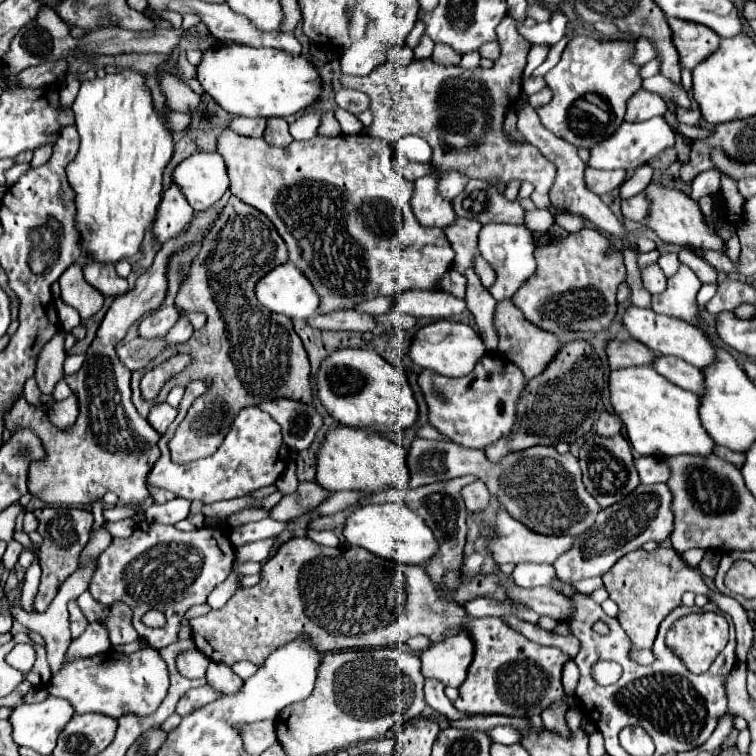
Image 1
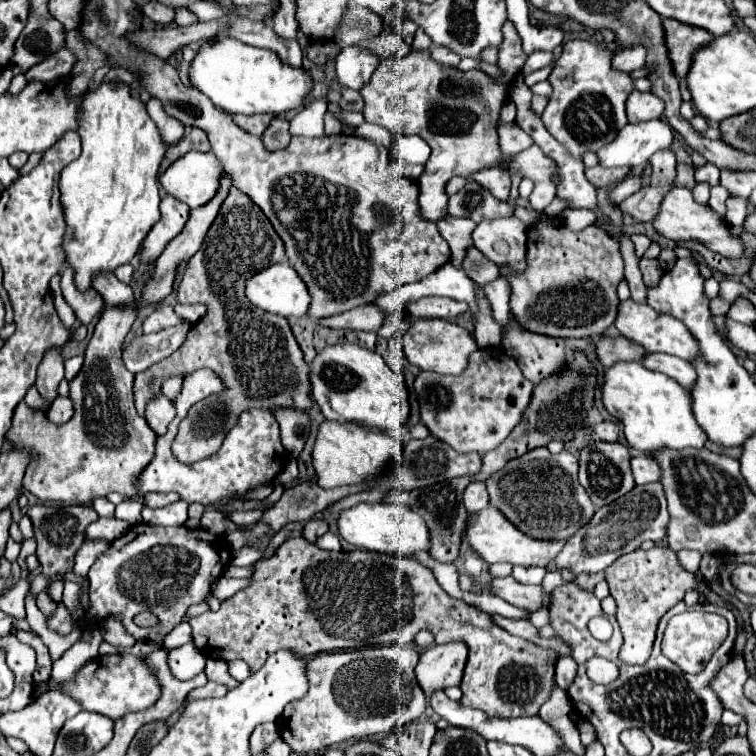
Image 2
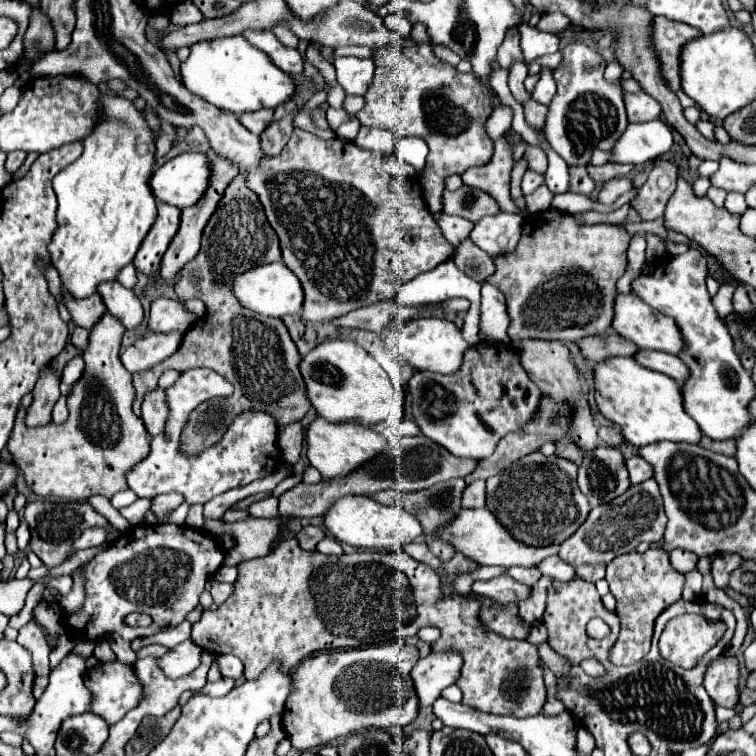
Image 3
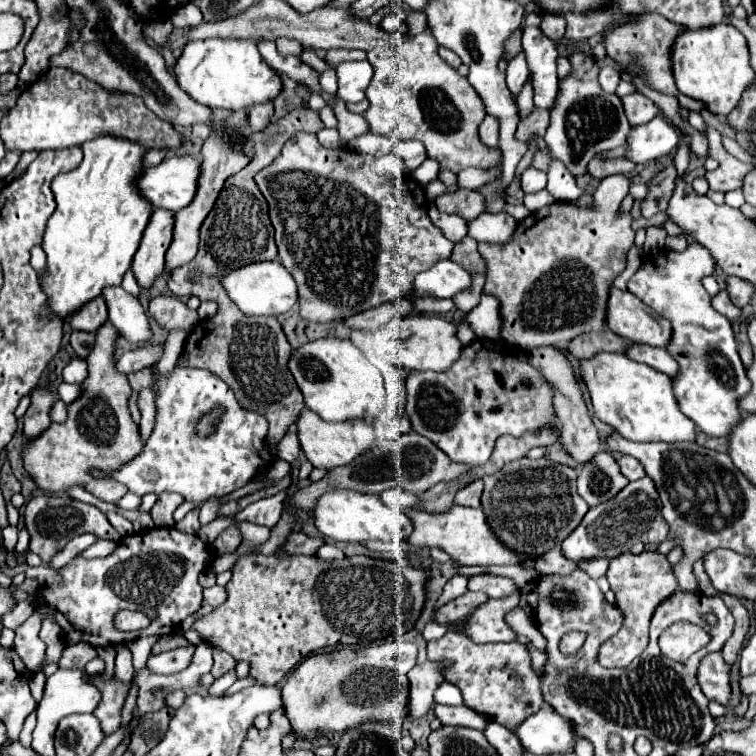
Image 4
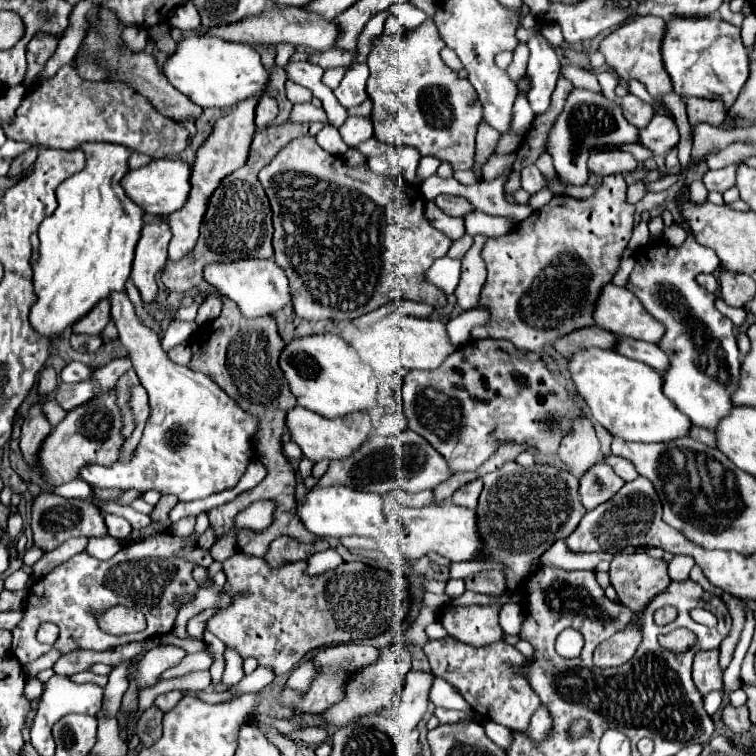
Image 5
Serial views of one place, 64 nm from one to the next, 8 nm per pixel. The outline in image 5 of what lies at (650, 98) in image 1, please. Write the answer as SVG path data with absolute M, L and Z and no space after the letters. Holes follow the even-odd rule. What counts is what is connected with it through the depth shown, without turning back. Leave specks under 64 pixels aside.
M626 94L624 98L620 98L620 106L624 110L624 116L630 124L634 124L636 128L646 128L646 124L652 120L652 116L656 114L652 104L642 102L640 98Z

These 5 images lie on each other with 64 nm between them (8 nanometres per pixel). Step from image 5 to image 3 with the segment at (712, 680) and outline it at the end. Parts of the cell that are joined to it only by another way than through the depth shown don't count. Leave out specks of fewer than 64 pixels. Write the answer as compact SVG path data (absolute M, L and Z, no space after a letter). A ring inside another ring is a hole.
M720 656L712 660L706 668L704 688L708 696L718 706L740 708L738 706L738 660L730 656Z

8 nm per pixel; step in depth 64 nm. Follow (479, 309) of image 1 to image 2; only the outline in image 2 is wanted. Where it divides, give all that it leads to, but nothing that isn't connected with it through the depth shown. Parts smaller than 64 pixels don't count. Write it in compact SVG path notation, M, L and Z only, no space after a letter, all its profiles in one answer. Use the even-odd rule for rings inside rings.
M478 288L476 296L478 296L478 304L480 304L480 312L478 312L478 318L476 318L476 330L474 330L476 344L480 348L500 346L500 340L502 340L500 326L490 316L490 308L488 308L488 302L486 302L486 298L482 294L482 288Z

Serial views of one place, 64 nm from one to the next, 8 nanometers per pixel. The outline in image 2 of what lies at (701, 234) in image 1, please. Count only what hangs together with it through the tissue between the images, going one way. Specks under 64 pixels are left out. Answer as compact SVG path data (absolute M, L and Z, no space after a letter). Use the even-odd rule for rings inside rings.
M676 186L672 188L660 208L658 218L654 220L656 230L670 238L670 240L696 240L700 244L704 244L708 250L722 254L724 258L744 258L746 254L746 246L742 242L740 236L734 236L730 230L730 224L708 204L698 204L692 198L692 190L688 190L686 186Z

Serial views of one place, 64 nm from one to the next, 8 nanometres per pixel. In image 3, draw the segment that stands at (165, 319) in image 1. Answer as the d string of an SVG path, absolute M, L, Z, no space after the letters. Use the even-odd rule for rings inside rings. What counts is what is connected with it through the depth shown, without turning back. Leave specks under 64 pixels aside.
M154 302L150 306L150 322L148 322L152 332L172 332L172 330L188 330L190 318L188 312L178 304L178 302Z

